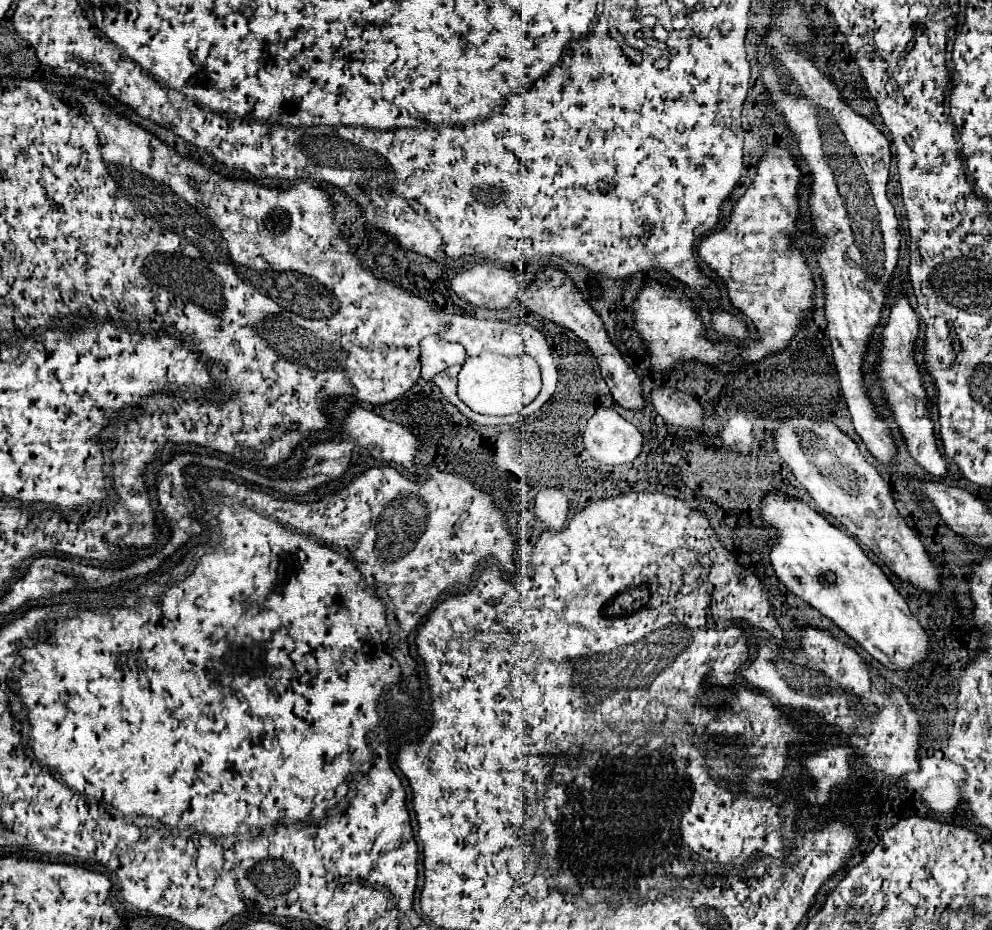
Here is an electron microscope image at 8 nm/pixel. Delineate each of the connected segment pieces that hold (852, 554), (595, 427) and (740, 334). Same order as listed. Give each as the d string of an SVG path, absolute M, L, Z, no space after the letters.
M782 492L766 494L762 518L776 530L778 544L770 552L778 580L812 608L836 622L874 660L890 670L910 670L930 656L930 638L912 616L906 600L892 586L858 542L832 526L808 504L792 502Z
M598 408L588 420L584 448L604 464L628 464L642 450L642 433L612 408Z
M716 308L714 318L712 318L712 328L718 334L728 336L728 338L736 338L736 340L744 340L744 336L748 336L748 330L746 330L746 326L744 326L742 320L738 320L732 314L722 312L718 308Z

